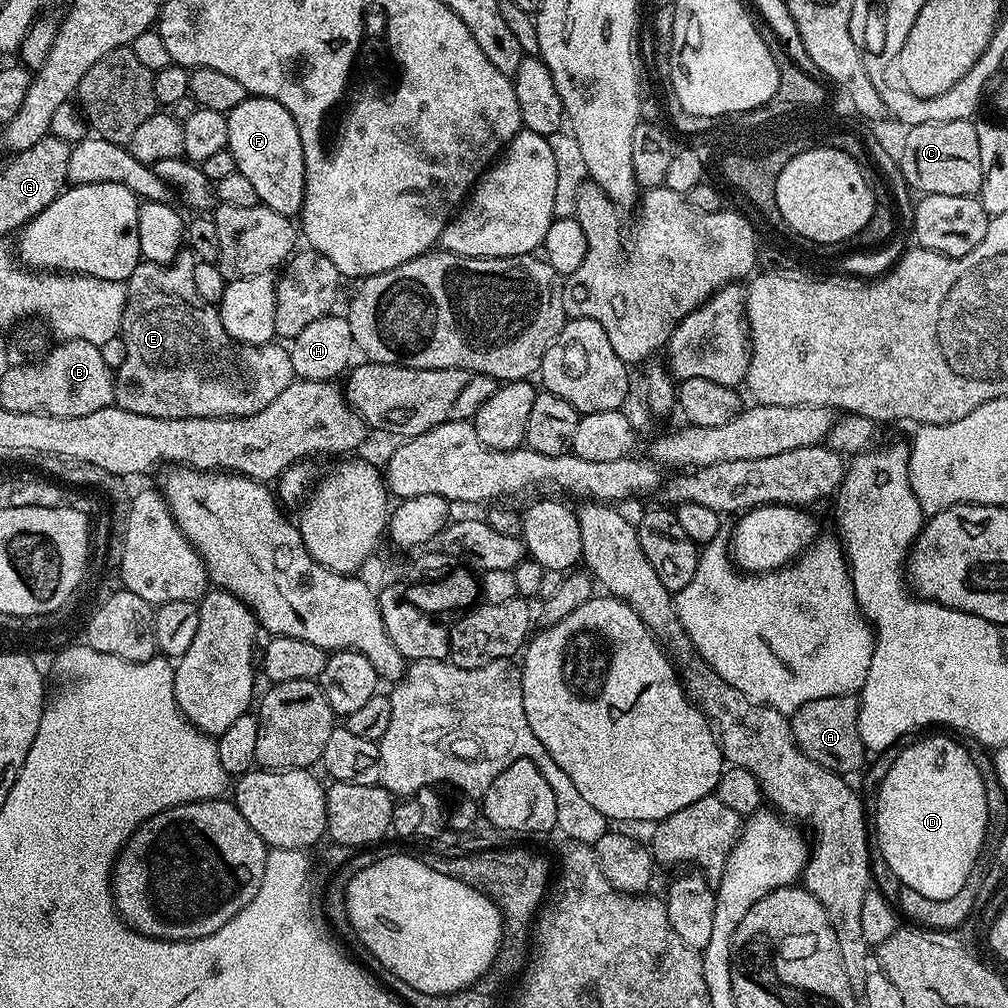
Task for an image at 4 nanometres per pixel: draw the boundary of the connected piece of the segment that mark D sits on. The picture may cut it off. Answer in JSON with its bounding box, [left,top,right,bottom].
[874,736,990,896]

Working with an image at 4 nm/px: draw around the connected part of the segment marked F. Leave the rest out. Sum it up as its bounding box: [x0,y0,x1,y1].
[226,95,305,217]

